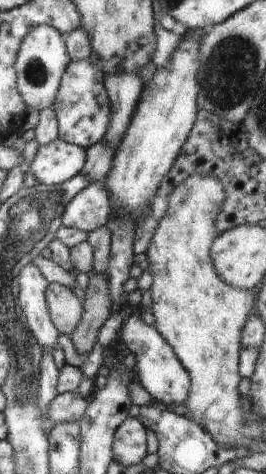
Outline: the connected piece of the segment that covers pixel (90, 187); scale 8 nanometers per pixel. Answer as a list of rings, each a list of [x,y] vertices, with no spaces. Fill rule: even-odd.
[[[104,182],[88,183],[65,207],[62,225],[89,234],[111,219],[112,198]]]

